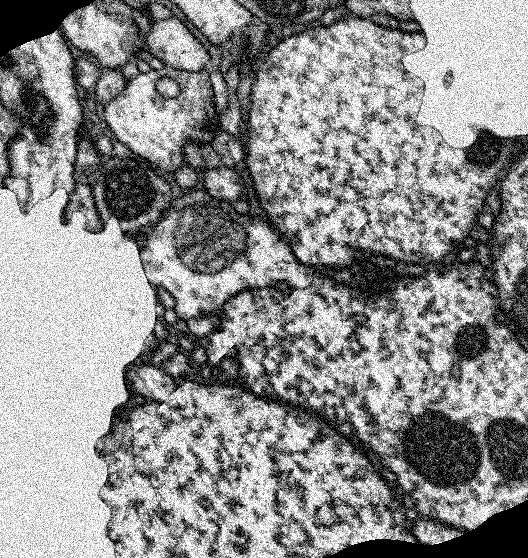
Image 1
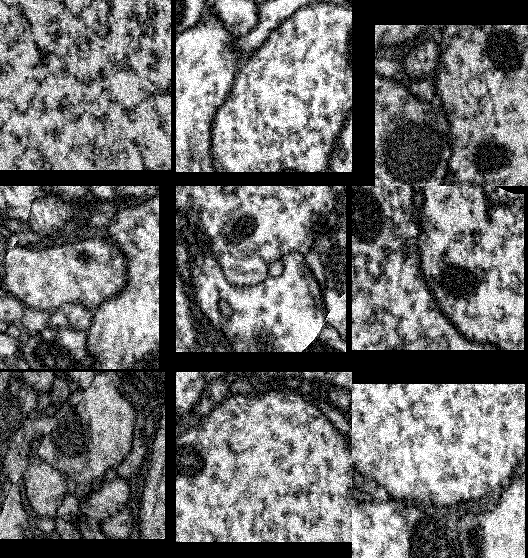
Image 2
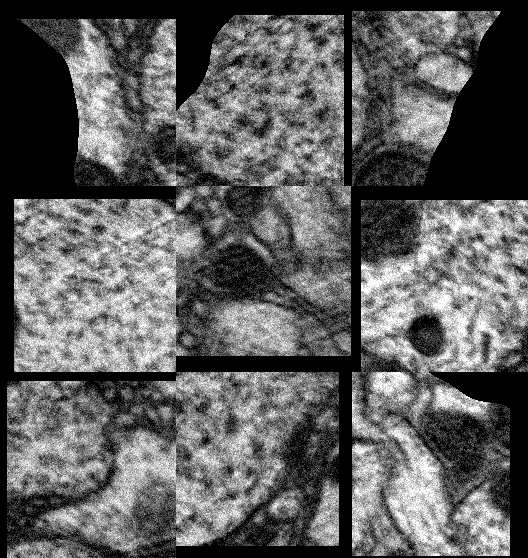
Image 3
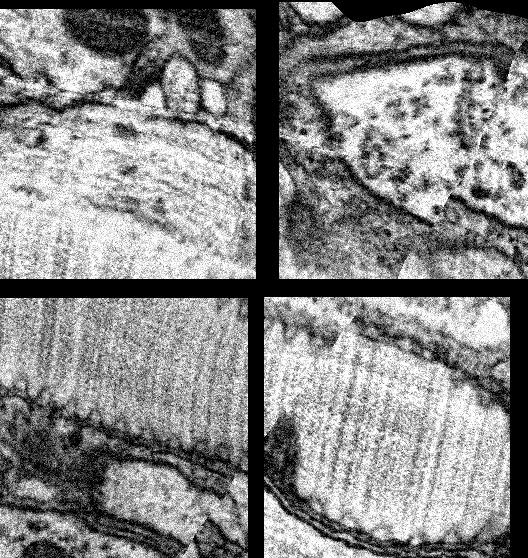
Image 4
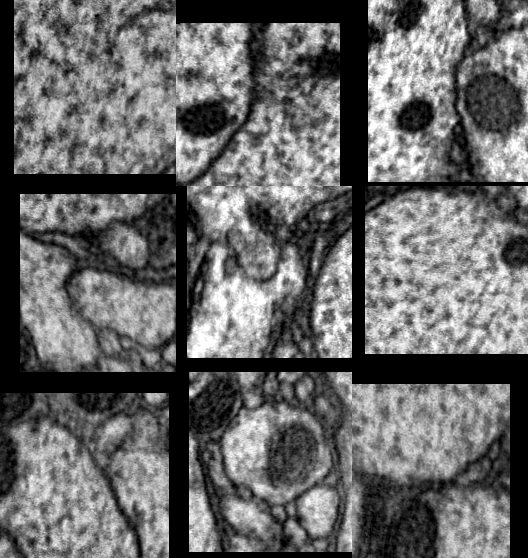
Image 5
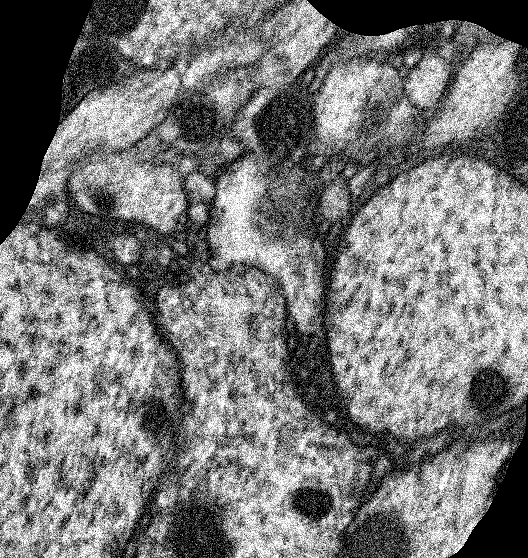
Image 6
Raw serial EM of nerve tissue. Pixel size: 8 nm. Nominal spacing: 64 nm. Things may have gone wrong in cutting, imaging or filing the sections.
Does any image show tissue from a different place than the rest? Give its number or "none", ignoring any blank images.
4

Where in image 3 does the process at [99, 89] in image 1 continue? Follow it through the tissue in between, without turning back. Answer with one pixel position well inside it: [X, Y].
[316, 334]

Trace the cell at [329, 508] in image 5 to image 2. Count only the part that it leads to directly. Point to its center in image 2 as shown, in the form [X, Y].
[46, 488]

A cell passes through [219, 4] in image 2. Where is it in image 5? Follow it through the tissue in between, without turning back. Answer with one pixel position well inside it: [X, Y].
[106, 438]

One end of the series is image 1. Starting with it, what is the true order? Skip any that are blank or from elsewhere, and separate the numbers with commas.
1, 3, 6, 2, 5

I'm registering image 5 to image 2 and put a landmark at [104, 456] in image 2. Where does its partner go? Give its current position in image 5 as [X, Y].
[253, 480]

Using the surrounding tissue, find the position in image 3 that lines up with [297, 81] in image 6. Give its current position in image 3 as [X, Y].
[272, 279]

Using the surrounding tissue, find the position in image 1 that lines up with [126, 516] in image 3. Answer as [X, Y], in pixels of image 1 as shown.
[243, 256]

